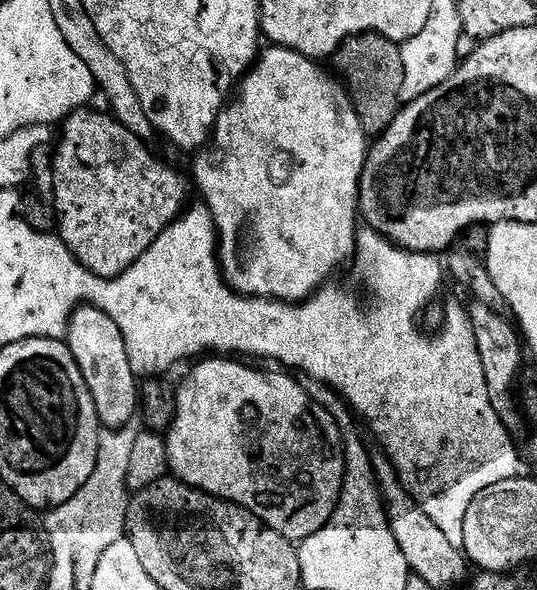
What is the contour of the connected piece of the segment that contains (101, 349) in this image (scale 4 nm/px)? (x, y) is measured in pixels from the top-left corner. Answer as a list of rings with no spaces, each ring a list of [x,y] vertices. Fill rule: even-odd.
[[[84,304],[71,315],[69,345],[93,392],[100,423],[107,428],[126,427],[130,423],[127,421],[134,414],[136,417],[141,406],[141,378],[129,360],[121,328],[103,309],[94,304]]]

